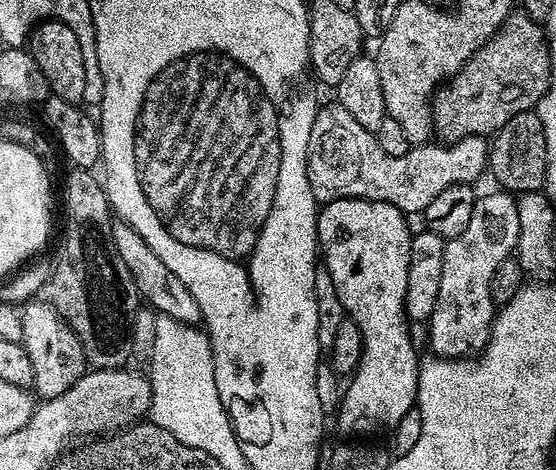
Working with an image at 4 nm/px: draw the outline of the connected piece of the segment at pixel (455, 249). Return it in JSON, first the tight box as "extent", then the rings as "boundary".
{"extent":[428,192,520,360],"boundary":[[[510,192],[486,194],[475,201],[472,217],[468,219],[468,228],[456,237],[449,239],[444,248],[444,273],[440,275],[440,296],[436,296],[436,308],[428,319],[430,326],[430,346],[435,355],[451,360],[461,359],[462,354],[473,355],[485,350],[490,340],[490,327],[496,317],[494,298],[490,295],[490,285],[498,274],[498,269],[506,262],[506,257],[513,255],[518,249],[520,236],[520,212],[518,199]]]}

